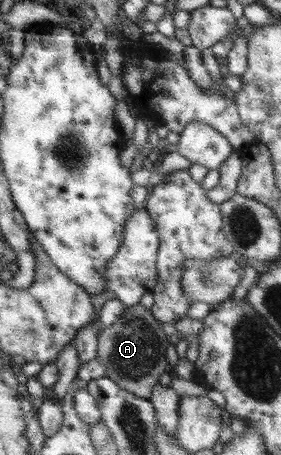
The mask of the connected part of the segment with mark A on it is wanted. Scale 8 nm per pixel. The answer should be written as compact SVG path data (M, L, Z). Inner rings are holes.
M140 302L135 305L125 305L121 317L99 333L96 356L105 366L104 375L113 380L119 388L129 393L148 398L153 393L162 373L169 370L166 360L168 337L149 308Z

